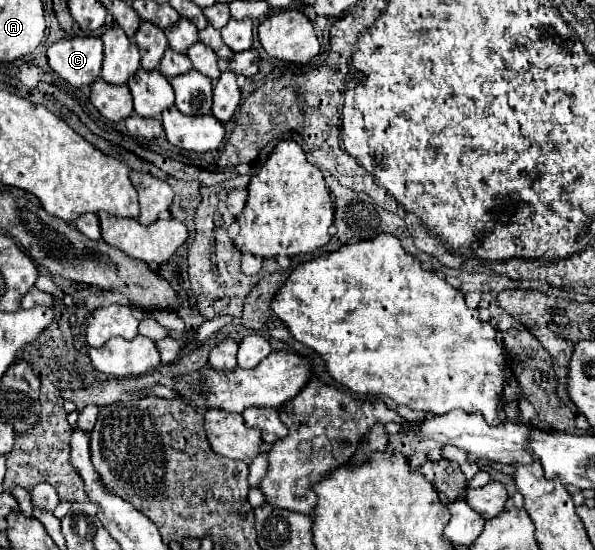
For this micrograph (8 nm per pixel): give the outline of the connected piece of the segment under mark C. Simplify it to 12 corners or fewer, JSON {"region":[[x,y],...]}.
{"region":[[60,39],[48,65],[72,87],[100,77],[102,39]]}

